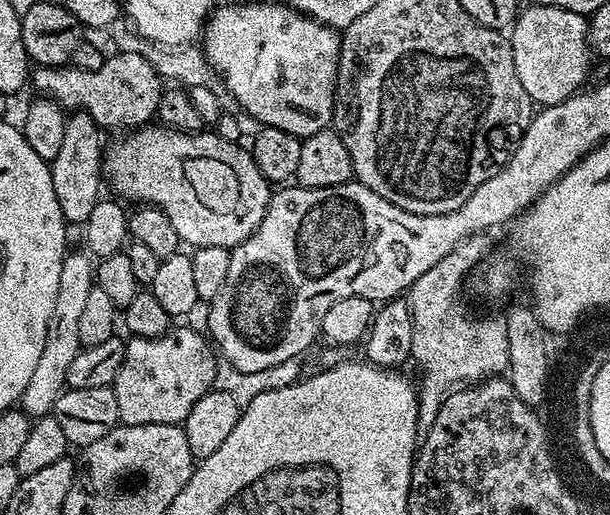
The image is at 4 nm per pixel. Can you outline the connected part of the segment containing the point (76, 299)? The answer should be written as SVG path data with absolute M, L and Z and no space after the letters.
M65 252L62 263L62 275L58 278L58 295L54 298L54 315L50 315L50 323L46 327L46 347L42 347L42 355L34 366L34 376L26 383L26 391L22 391L18 402L19 408L29 418L49 416L55 410L56 401L66 386L66 370L69 369L74 355L81 351L78 339L78 318L82 316L82 307L86 298L94 288L94 261L87 252Z

